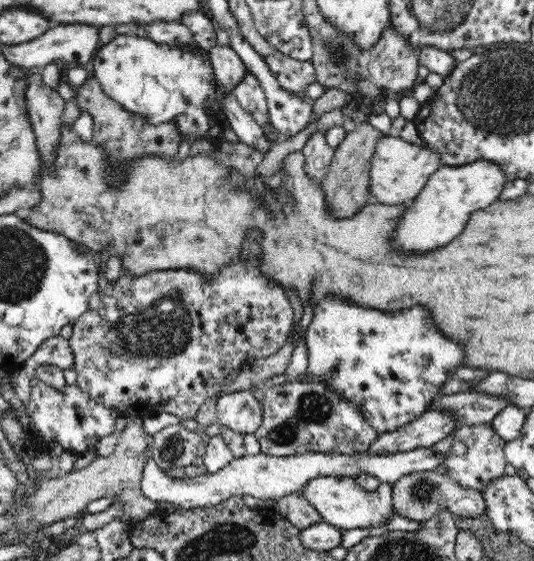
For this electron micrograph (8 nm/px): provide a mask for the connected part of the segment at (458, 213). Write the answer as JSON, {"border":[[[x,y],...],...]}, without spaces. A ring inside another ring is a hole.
{"border":[[[475,160],[459,167],[443,164],[436,172],[432,172],[422,192],[408,203],[412,206],[400,220],[398,230],[394,234],[396,244],[402,244],[400,250],[424,254],[444,246],[446,242],[452,242],[464,230],[470,214],[496,202],[506,183],[504,171],[488,160]]]}

